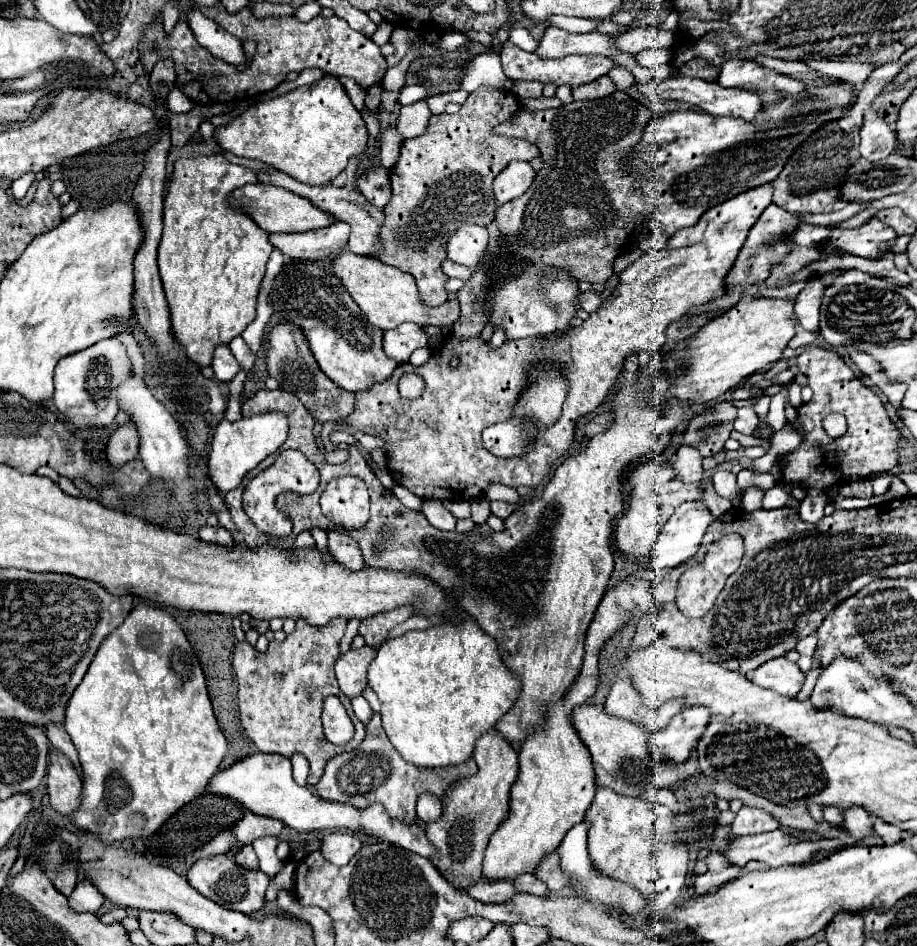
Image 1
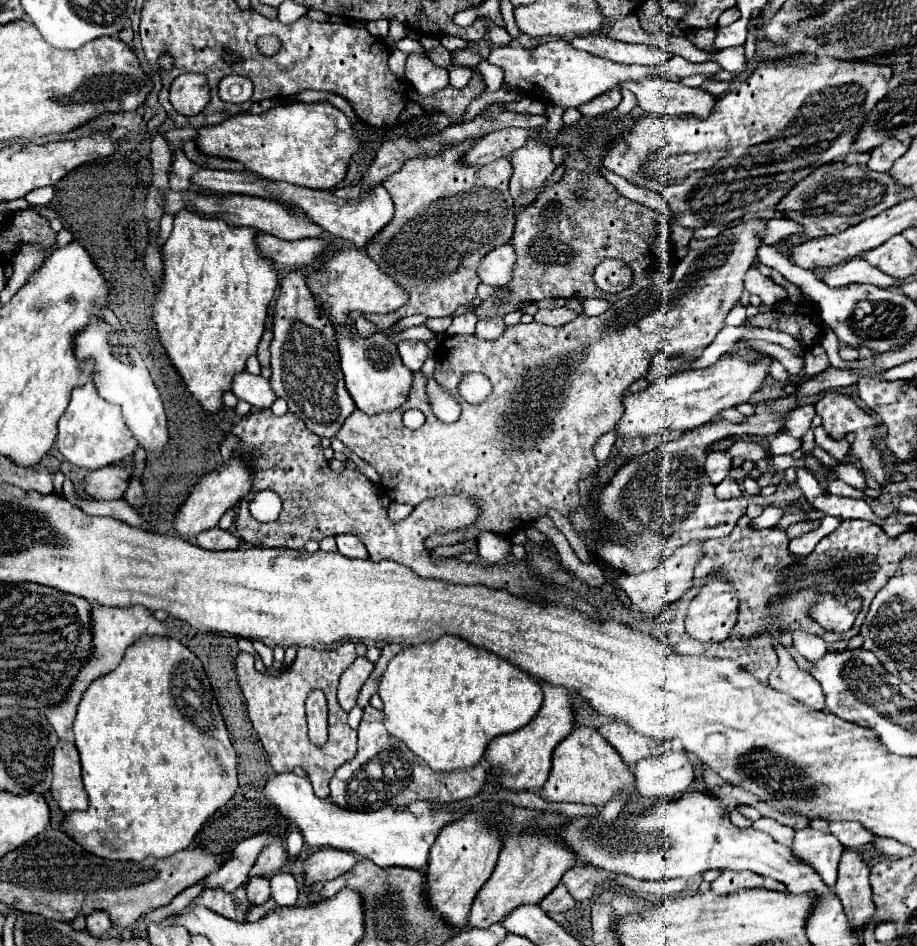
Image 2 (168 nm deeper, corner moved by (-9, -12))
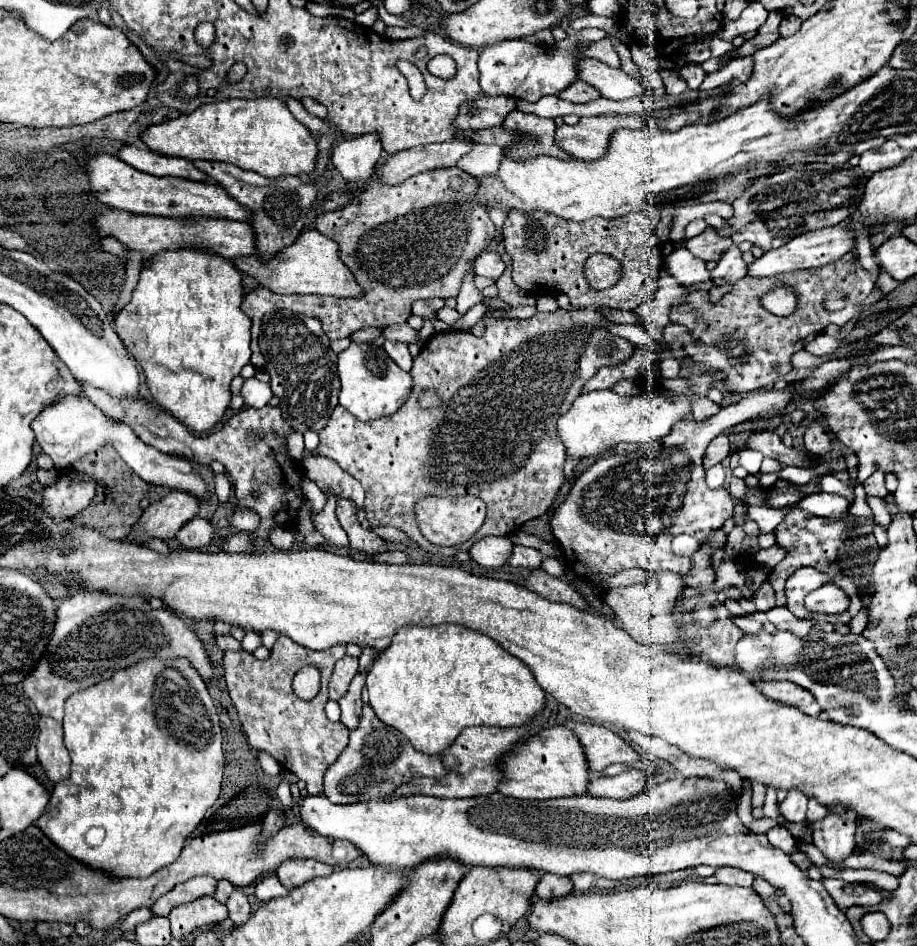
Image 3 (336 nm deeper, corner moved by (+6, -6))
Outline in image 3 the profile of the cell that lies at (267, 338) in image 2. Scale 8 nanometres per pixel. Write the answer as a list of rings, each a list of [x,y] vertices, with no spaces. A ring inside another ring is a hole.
[[[459,168],[421,172],[401,184],[387,186],[369,180],[363,192],[343,210],[325,212],[315,220],[315,230],[337,242],[339,258],[353,272],[363,294],[357,298],[335,298],[315,294],[279,296],[267,288],[245,294],[241,310],[251,318],[251,364],[265,370],[257,336],[263,314],[271,310],[291,310],[321,320],[329,340],[349,338],[367,326],[387,328],[405,324],[411,304],[419,298],[457,298],[467,264],[493,238],[495,228],[483,206],[475,204],[475,178]]]

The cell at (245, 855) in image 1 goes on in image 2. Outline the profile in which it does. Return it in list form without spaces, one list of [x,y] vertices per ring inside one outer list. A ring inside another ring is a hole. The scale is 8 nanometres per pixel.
[[[252,876],[246,884],[246,892],[252,904],[264,904],[270,898],[270,880],[266,876]]]

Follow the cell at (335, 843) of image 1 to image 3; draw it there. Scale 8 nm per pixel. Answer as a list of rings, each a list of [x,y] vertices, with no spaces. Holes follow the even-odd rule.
[[[289,860],[285,864],[279,866],[277,870],[277,878],[279,882],[293,890],[305,882],[309,882],[311,878],[317,878],[317,876],[329,876],[335,868],[329,866],[329,864],[321,864],[317,860]]]

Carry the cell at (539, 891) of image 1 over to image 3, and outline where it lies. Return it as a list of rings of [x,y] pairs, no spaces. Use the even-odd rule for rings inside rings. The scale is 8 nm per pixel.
[[[543,874],[543,878],[539,880],[535,894],[543,900],[551,900],[551,898],[561,898],[567,896],[573,890],[573,882],[569,876],[557,876],[557,874]]]

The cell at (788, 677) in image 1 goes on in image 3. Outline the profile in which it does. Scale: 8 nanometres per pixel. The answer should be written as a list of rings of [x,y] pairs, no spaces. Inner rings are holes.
[[[759,682],[757,690],[761,690],[765,698],[787,706],[795,706],[809,716],[819,716],[823,712],[817,700],[813,698],[813,694],[809,694],[807,690],[801,690],[801,686],[793,682]]]

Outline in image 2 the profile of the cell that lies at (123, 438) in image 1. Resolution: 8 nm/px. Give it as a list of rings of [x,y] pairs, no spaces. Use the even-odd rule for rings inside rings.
[[[118,464],[98,468],[84,478],[84,490],[98,500],[122,498],[128,484],[130,484],[130,468],[128,466],[120,468]]]

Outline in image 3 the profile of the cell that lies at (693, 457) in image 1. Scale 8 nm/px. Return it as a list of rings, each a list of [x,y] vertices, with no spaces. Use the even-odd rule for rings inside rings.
[[[721,434],[717,436],[705,450],[705,456],[703,456],[703,466],[709,468],[709,466],[715,466],[719,462],[723,462],[727,456],[731,454],[731,442],[727,438],[727,434]]]

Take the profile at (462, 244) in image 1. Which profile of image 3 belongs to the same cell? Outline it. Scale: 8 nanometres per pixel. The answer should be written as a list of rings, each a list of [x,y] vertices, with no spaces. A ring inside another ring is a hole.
[[[483,252],[475,260],[477,276],[487,276],[487,278],[497,280],[505,272],[505,268],[507,268],[507,264],[501,260],[501,256],[497,252]]]

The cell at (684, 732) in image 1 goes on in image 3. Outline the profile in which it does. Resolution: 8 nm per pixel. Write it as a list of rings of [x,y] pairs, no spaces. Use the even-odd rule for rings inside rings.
[[[635,768],[617,776],[597,776],[587,784],[587,792],[597,798],[625,800],[643,792],[647,782],[647,768]]]

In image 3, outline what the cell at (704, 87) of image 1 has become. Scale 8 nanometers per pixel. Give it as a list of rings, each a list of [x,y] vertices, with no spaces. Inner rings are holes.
[[[583,58],[577,64],[577,78],[597,88],[603,98],[611,100],[625,100],[643,94],[643,86],[637,80],[633,80],[619,68],[611,68],[605,62],[593,58]]]

